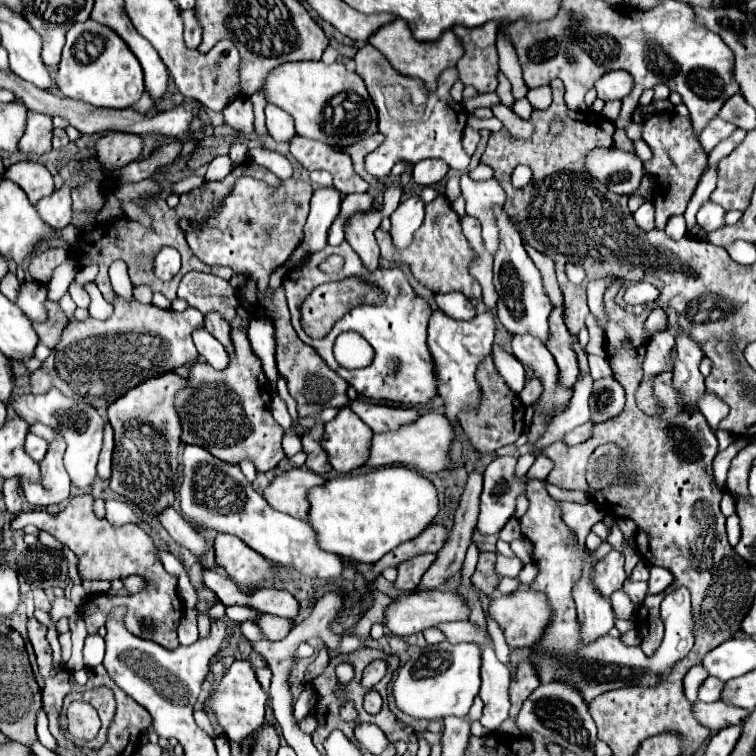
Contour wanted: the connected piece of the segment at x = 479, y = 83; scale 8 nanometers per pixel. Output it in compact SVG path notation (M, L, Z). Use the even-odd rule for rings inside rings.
M486 22L476 28L454 26L452 32L460 38L464 56L456 68L464 86L474 86L478 92L494 92L498 86L498 52L496 52L496 22Z

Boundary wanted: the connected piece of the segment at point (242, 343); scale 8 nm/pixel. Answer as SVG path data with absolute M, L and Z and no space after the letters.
M234 328L230 332L230 338L232 338L234 352L230 354L228 366L224 370L216 370L208 362L198 360L190 366L190 372L186 376L186 386L176 392L174 408L176 408L176 414L178 414L180 424L182 424L180 440L182 440L182 444L202 446L212 456L216 456L224 462L238 464L242 458L248 458L254 462L258 472L268 472L268 470L274 470L280 464L280 460L286 458L286 454L282 450L284 428L272 418L272 412L270 412L272 386L264 378L264 372L260 370L260 360L252 354L246 332L242 328Z

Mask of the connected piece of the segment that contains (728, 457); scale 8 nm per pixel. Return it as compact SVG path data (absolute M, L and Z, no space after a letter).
M738 438L738 440L732 442L726 450L722 450L722 452L716 454L716 458L714 458L714 480L716 480L716 484L718 484L720 488L726 488L726 474L728 474L728 470L730 470L730 462L732 462L732 458L738 454L738 450L744 448L746 444L748 444L746 438Z

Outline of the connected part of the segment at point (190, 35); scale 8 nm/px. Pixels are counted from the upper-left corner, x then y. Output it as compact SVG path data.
M194 10L182 12L182 20L184 20L184 42L186 42L186 46L198 48L198 44L202 40L202 28L194 16Z

